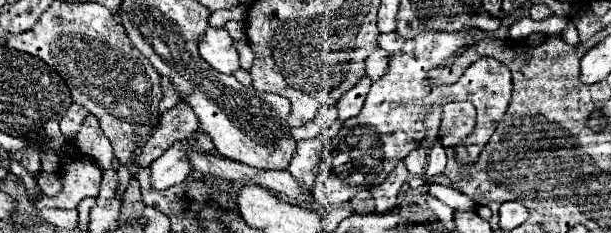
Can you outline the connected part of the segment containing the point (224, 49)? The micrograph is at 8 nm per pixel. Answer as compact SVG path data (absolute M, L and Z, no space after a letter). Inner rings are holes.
M208 26L204 36L198 38L198 52L212 68L222 74L232 74L240 68L234 40L224 28Z

